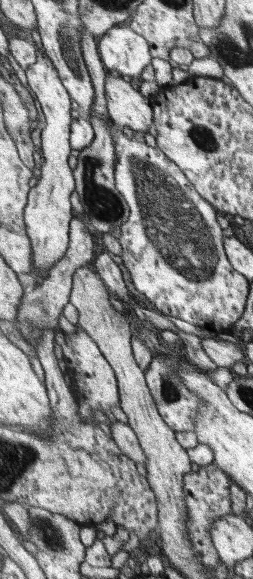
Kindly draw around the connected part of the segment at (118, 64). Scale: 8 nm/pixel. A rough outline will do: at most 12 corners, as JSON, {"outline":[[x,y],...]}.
{"outline":[[127,23],[100,37],[107,70],[141,77],[151,43]]}

